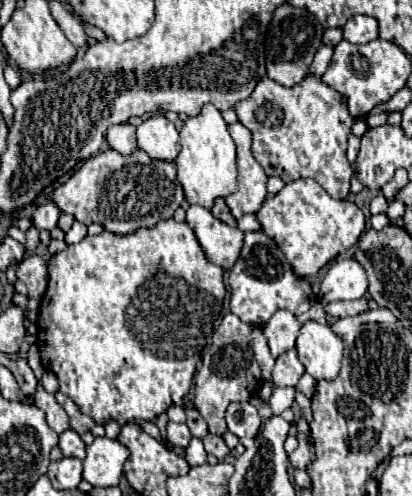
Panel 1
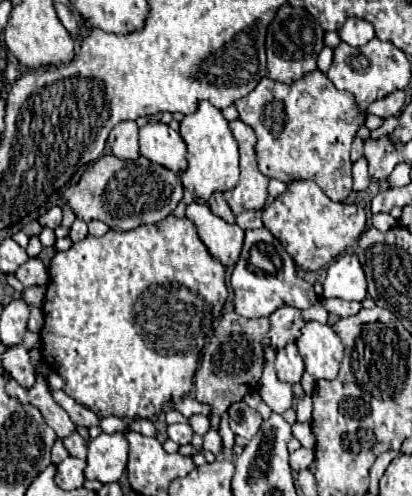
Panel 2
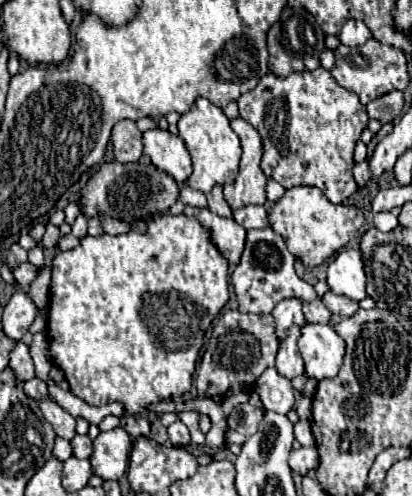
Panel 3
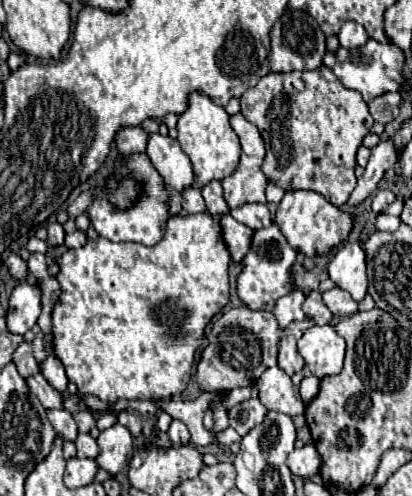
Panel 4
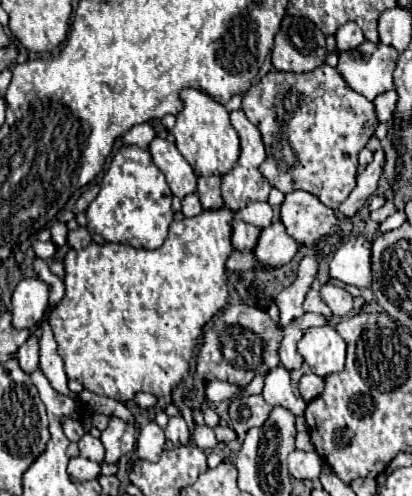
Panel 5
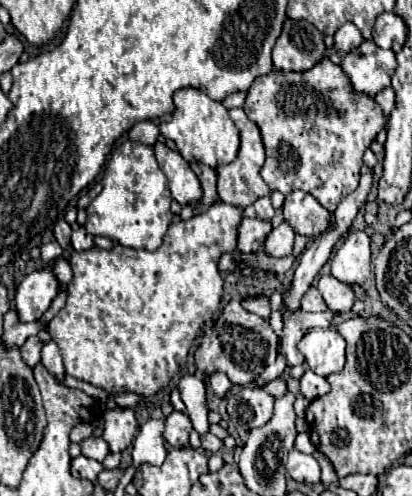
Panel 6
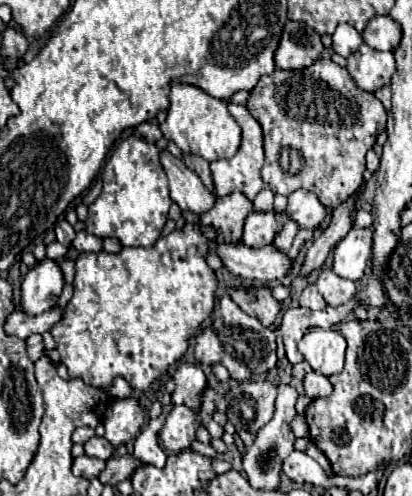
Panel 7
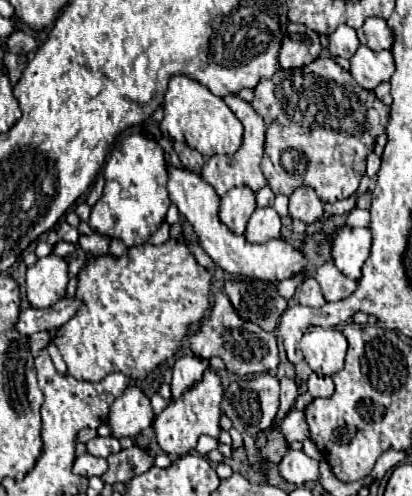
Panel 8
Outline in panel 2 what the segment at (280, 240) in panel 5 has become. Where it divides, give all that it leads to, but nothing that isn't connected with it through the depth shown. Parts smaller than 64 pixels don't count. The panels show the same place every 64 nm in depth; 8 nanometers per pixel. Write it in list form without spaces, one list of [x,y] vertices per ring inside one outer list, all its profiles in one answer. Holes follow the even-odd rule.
[[[266,228],[246,230],[244,248],[230,276],[230,286],[234,290],[234,312],[244,318],[266,318],[282,306],[306,310],[318,302],[312,284],[296,276],[296,266],[292,258]]]

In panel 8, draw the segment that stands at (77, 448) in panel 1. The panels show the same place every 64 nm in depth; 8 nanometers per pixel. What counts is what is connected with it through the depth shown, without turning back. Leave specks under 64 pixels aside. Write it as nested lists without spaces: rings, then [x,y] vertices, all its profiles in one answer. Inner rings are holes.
[[[96,436],[96,438],[92,438],[92,440],[86,444],[86,448],[88,448],[88,454],[92,454],[92,456],[108,458],[110,454],[120,452],[120,442],[118,442],[118,440],[112,440],[112,438]]]

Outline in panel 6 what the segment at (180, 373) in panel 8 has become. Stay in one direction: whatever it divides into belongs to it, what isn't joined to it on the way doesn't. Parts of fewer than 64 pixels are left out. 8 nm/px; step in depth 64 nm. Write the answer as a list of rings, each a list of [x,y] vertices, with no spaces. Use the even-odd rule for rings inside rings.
[[[184,374],[180,378],[180,396],[188,408],[188,416],[198,434],[208,432],[208,408],[206,408],[206,386],[194,374]]]

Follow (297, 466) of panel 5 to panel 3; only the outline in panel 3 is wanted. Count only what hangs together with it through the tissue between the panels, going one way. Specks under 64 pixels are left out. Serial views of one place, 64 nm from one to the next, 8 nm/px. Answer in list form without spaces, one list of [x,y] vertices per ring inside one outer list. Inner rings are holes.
[[[314,446],[310,448],[298,448],[290,452],[290,468],[298,474],[308,474],[318,466],[318,452]]]

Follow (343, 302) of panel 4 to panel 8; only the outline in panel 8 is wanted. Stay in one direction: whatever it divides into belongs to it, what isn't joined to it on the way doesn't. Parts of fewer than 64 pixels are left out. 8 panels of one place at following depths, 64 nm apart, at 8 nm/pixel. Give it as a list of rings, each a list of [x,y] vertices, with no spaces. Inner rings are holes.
[[[326,262],[318,268],[316,272],[316,280],[320,284],[320,290],[324,294],[324,298],[328,302],[338,302],[348,298],[354,290],[356,290],[356,282],[346,278],[336,266],[334,262]]]

